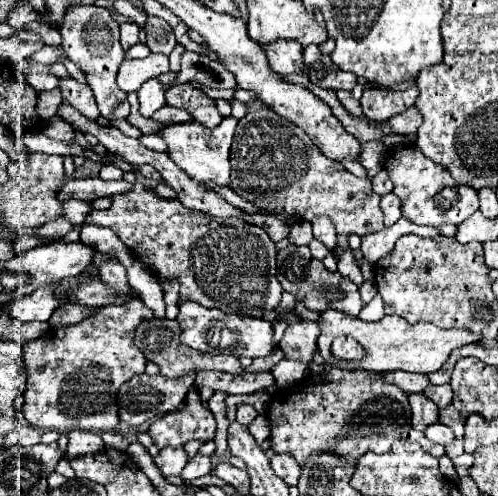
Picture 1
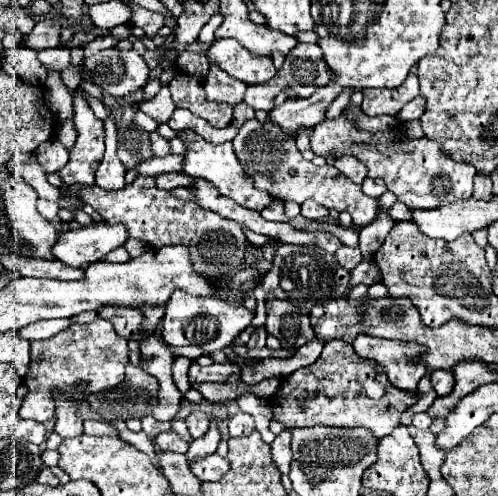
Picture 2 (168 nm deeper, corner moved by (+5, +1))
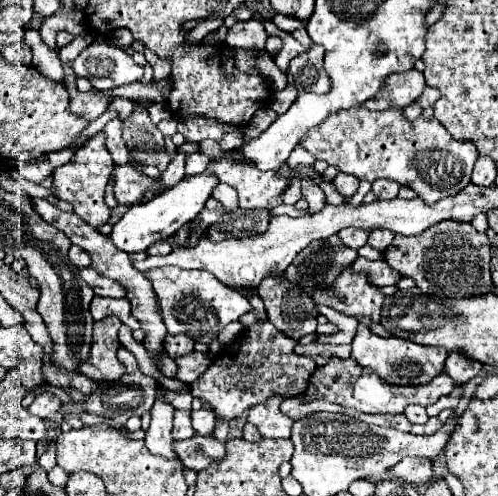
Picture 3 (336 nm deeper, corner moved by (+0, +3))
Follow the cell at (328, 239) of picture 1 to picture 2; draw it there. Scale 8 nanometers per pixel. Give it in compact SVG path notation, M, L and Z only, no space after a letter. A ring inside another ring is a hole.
M308 199L308 201L304 201L304 205L302 205L302 215L304 215L306 219L322 219L322 217L328 215L328 209L326 209L326 207L320 207L320 203Z

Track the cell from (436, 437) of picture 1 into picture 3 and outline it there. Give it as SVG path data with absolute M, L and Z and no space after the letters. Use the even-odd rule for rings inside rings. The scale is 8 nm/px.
M409 405L409 409L405 409L405 417L411 423L427 423L429 421L429 415L427 415L425 407L421 407L421 405Z

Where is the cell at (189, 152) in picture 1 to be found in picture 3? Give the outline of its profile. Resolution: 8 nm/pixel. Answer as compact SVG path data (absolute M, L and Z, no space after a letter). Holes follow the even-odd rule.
M233 149L233 151L223 151L217 159L211 159L207 165L207 173L213 173L221 183L231 185L237 195L239 195L239 207L243 209L271 209L281 203L285 205L295 205L301 199L301 181L297 177L287 179L287 177L277 177L275 173L265 173L259 171L257 165L245 163L243 161L243 151Z

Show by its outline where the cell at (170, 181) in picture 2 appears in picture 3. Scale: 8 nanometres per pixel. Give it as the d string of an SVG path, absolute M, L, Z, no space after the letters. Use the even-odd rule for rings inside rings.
M219 183L217 189L213 189L213 197L227 209L237 209L237 193L227 187L225 183Z

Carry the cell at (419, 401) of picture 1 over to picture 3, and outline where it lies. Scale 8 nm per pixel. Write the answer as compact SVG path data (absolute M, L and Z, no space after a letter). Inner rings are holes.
M359 323L357 335L351 347L353 347L351 357L357 359L359 365L373 369L385 381L391 381L395 385L425 385L441 373L441 365L445 365L445 359L447 359L447 353L441 347L417 345L413 341L405 341L397 337L379 337L371 333L369 327L365 327L363 323Z

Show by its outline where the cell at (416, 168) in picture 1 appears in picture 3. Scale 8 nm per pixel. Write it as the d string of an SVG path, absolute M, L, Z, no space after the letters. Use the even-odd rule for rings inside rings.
M363 105L343 109L311 129L301 145L317 159L339 167L359 179L391 179L399 185L411 187L425 203L435 203L443 197L457 195L471 183L471 171L479 157L471 141L453 139L447 129L435 119L407 121L401 109L369 111Z

